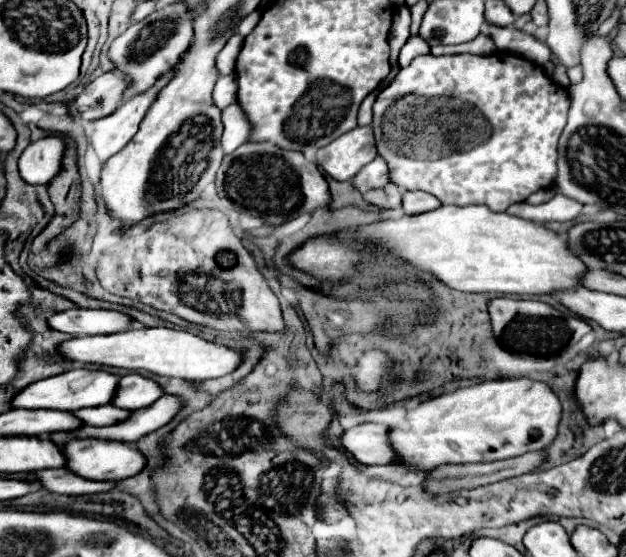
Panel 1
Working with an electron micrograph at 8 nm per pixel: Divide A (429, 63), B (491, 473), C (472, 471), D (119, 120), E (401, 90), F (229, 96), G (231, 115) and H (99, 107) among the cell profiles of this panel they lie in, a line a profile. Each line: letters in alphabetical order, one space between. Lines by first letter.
A E
B C
D
F
G
H

